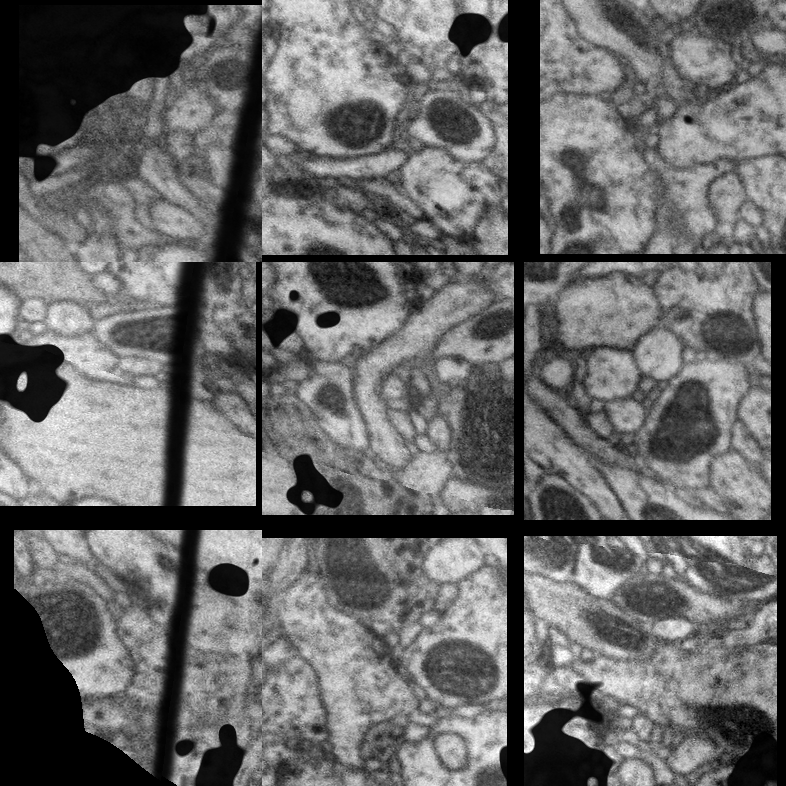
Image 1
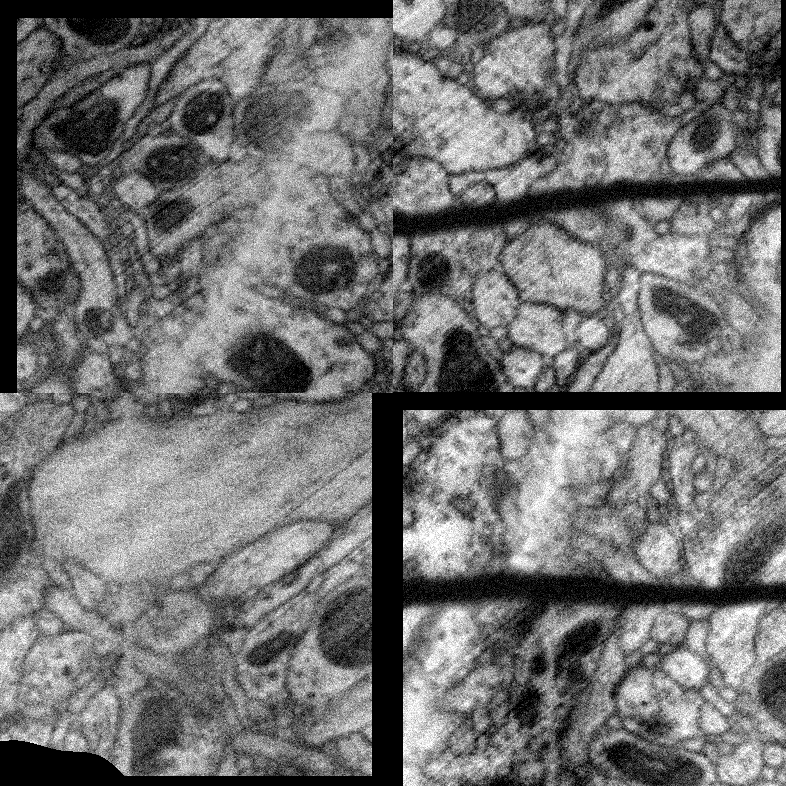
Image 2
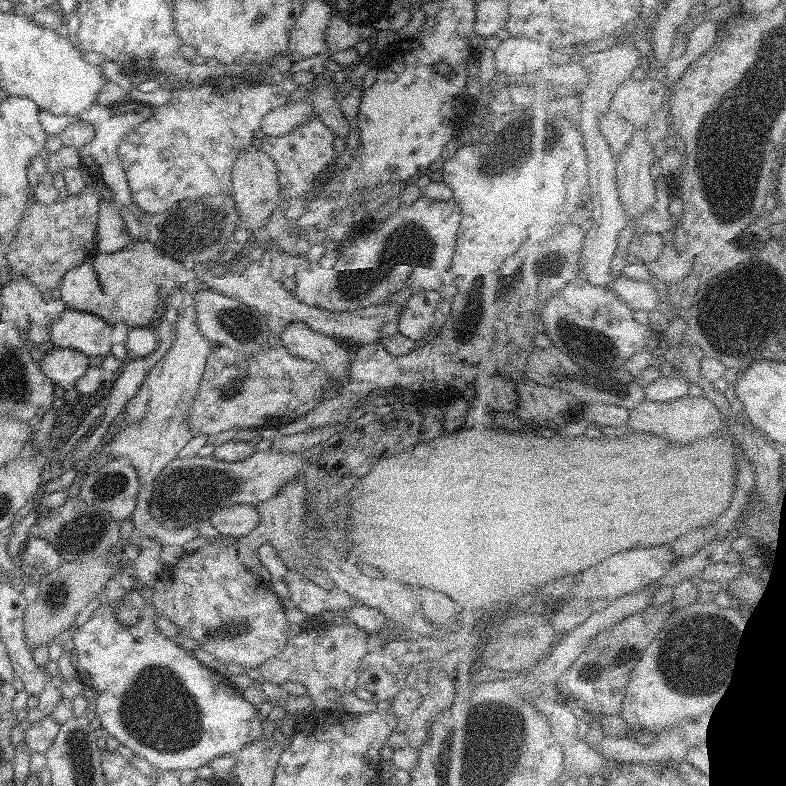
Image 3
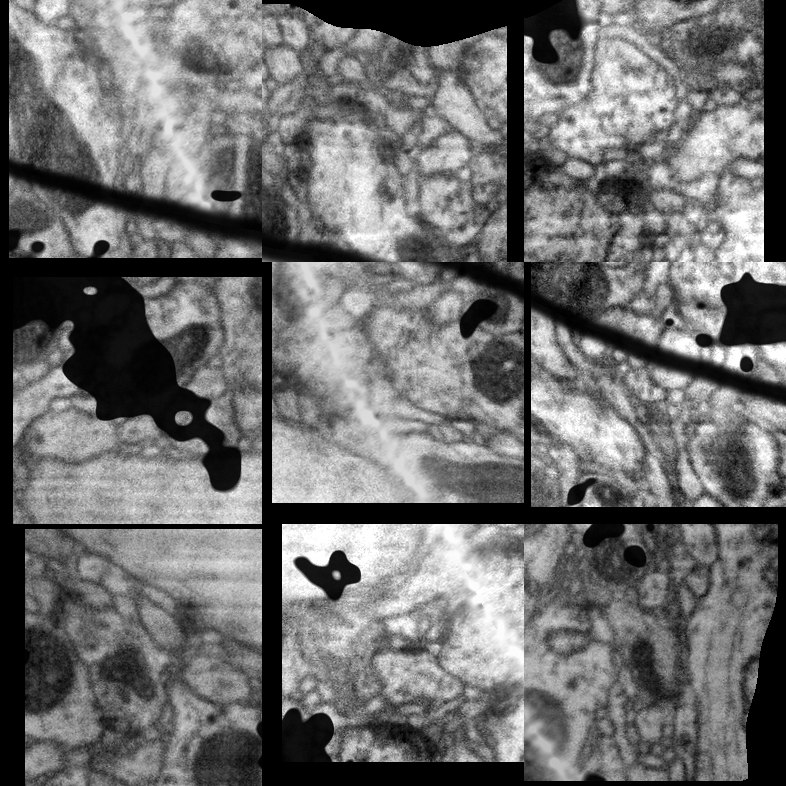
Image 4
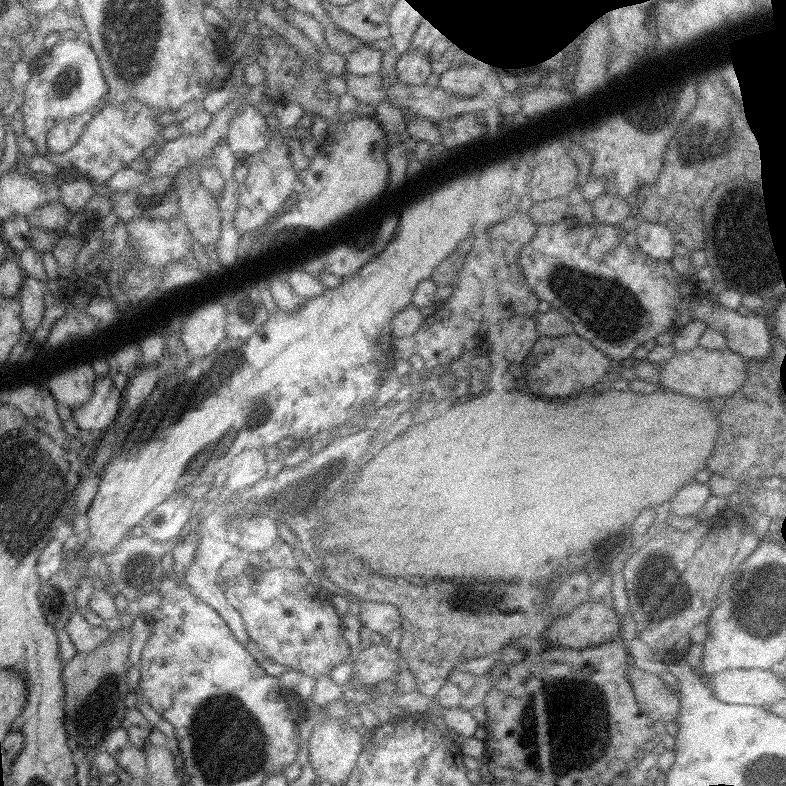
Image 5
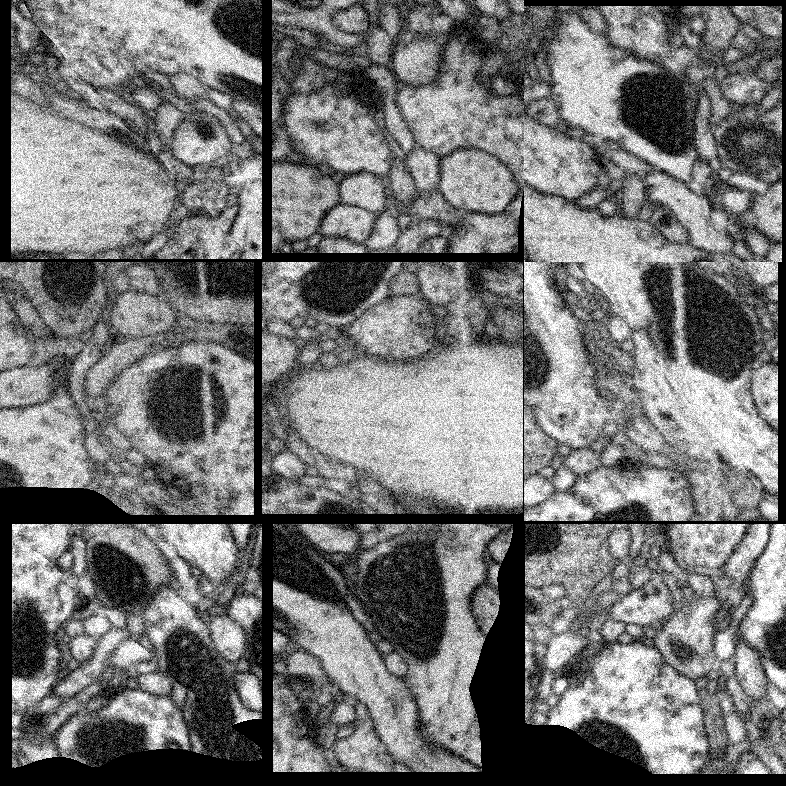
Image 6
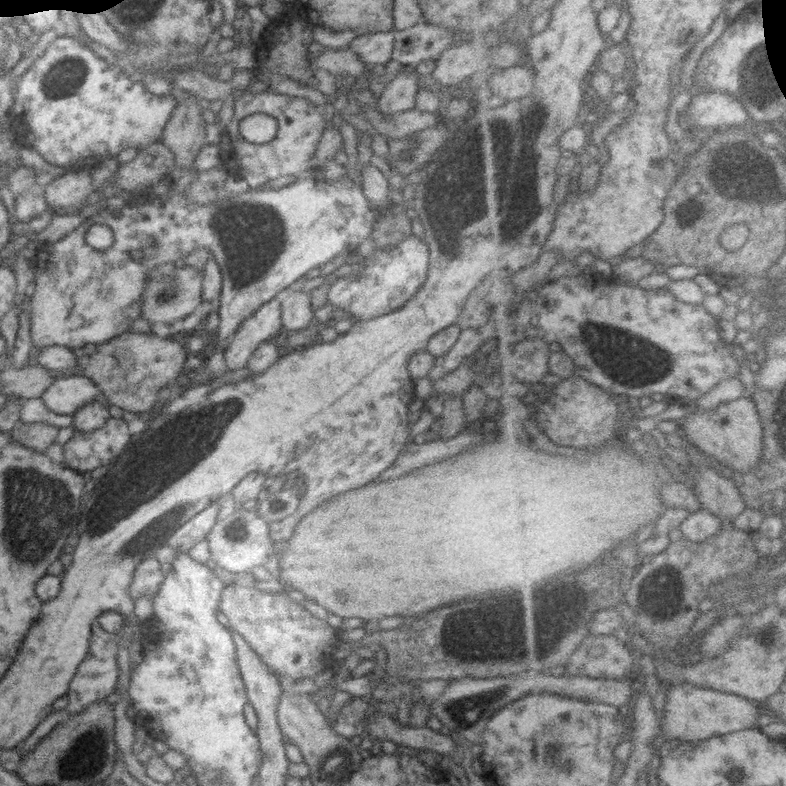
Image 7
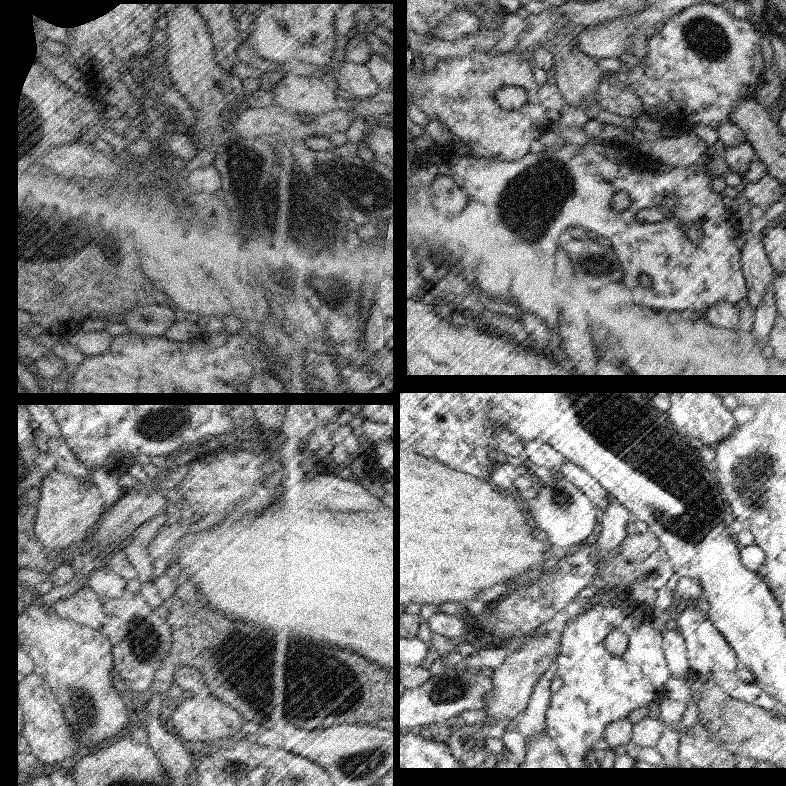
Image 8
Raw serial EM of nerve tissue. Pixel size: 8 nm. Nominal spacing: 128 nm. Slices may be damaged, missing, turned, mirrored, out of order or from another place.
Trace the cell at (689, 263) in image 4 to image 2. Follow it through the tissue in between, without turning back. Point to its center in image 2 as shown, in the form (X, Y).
(447, 245)

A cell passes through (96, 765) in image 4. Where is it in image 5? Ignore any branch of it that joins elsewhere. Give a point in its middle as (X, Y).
(663, 704)

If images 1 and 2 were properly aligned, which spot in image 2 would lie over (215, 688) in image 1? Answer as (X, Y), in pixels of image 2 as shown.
(149, 686)

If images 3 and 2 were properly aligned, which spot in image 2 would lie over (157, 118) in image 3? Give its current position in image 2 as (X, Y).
(559, 167)

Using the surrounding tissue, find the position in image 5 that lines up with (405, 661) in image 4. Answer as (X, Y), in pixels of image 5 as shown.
(390, 650)

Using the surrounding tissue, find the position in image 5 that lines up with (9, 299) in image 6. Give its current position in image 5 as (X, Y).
(721, 594)

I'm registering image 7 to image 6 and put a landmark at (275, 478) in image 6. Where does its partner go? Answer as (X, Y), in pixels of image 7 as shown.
(716, 542)

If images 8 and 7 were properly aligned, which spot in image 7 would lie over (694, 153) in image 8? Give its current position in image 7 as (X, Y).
(76, 190)

